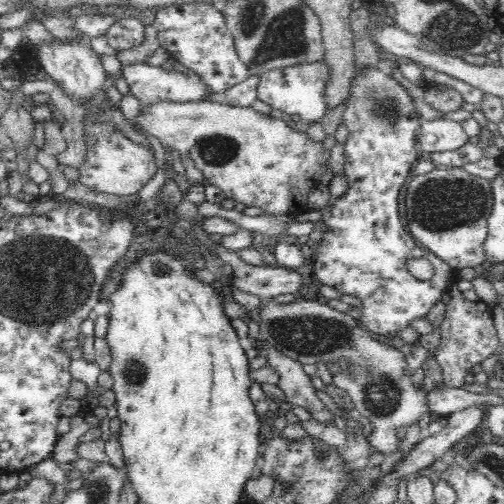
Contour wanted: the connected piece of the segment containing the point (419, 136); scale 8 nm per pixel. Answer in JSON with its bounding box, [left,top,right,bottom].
[416,118,468,157]

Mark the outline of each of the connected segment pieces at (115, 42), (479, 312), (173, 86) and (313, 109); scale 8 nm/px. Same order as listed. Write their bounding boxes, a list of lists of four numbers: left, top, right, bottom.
[[105,18,145,51],[436,281,501,389],[121,64,212,107],[258,60,329,124]]

